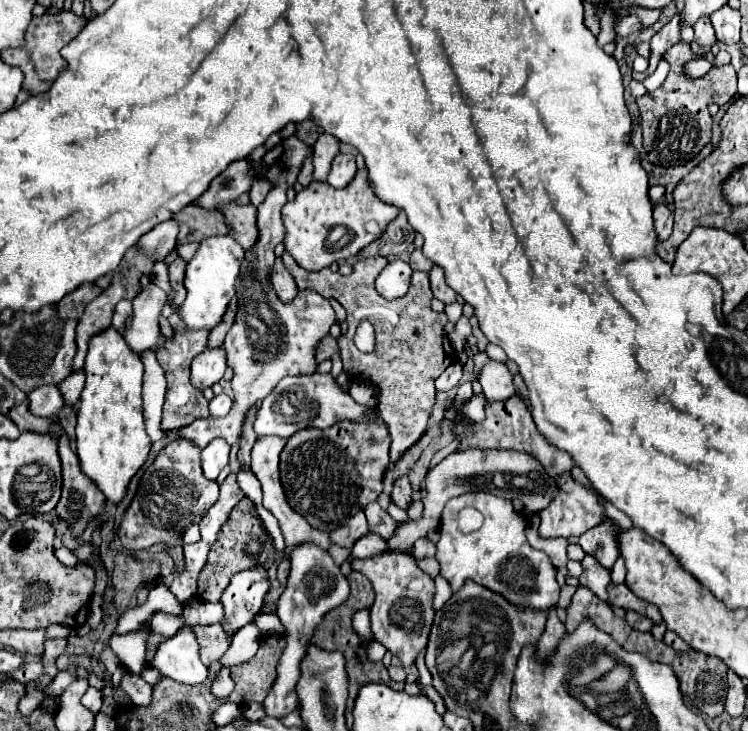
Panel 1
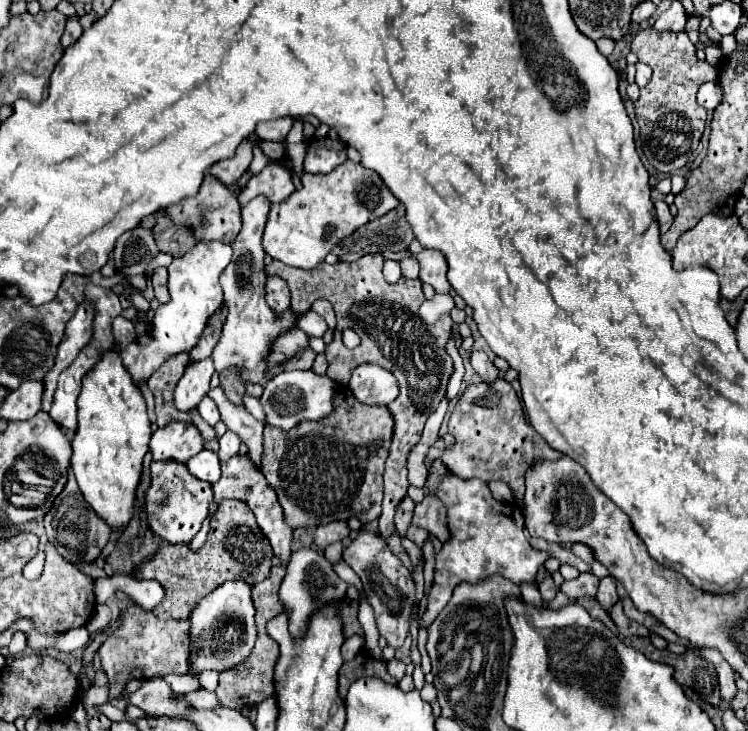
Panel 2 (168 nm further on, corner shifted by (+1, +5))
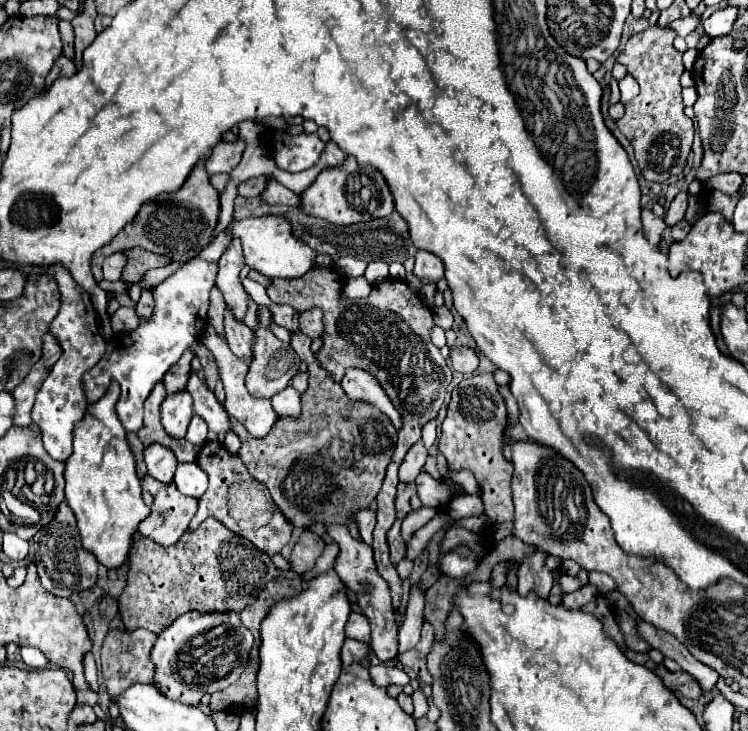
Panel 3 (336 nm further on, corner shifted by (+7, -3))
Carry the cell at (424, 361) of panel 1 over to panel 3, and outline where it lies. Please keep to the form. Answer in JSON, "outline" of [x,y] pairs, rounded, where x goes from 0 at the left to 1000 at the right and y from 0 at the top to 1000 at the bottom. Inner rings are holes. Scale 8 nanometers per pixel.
{"outline":[[[416,367],[408,378],[402,380],[392,380],[392,383],[362,383],[362,389],[357,391],[357,402],[362,408],[362,413],[368,416],[386,416],[392,419],[397,427],[408,427],[418,419],[432,421],[432,476],[426,479],[424,492],[429,495],[429,501],[440,509],[440,514],[445,514],[451,523],[456,523],[456,514],[461,514],[461,509],[467,503],[483,503],[496,509],[517,534],[525,555],[531,558],[531,564],[536,564],[536,575],[539,583],[533,585],[533,602],[531,602],[531,613],[528,621],[523,627],[523,635],[517,637],[517,651],[515,659],[504,676],[504,720],[499,728],[499,755],[501,755],[501,769],[507,774],[507,782],[512,785],[512,791],[520,796],[523,813],[525,813],[525,826],[528,832],[533,829],[536,821],[536,791],[531,785],[531,780],[525,777],[523,766],[520,766],[520,747],[517,747],[517,725],[523,722],[523,714],[528,711],[528,673],[531,673],[531,640],[539,629],[539,624],[544,621],[544,616],[563,602],[563,588],[566,583],[584,569],[592,547],[595,547],[595,534],[603,525],[606,509],[598,501],[598,492],[590,487],[590,479],[576,468],[576,449],[579,449],[579,427],[568,419],[566,408],[560,402],[555,402],[539,383],[515,383],[509,389],[499,389],[496,402],[491,408],[461,408],[459,405],[459,380],[456,375],[451,375],[448,369],[432,369],[432,367]]]}

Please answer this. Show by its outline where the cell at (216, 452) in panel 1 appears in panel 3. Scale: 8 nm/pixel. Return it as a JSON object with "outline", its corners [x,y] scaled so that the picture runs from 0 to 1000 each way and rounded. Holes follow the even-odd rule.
{"outline":[[[239,635],[231,659],[237,662],[242,676],[258,681],[269,681],[269,676],[274,676],[274,668],[279,665],[277,648],[263,635]]]}

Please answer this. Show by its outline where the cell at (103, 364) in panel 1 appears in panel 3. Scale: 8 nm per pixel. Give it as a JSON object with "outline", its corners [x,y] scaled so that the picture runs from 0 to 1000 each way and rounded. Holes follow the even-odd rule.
{"outline":[[[151,523],[130,550],[116,555],[116,566],[98,585],[98,621],[90,627],[84,648],[87,684],[103,706],[114,752],[124,755],[143,777],[159,777],[170,766],[175,736],[186,714],[199,703],[189,681],[189,659],[170,605],[170,588],[154,564],[156,547],[159,525]]]}

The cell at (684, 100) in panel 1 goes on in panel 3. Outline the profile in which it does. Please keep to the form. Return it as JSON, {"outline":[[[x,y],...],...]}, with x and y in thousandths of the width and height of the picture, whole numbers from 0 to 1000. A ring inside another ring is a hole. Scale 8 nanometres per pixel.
{"outline":[[[868,36],[862,44],[844,49],[825,79],[857,118],[854,131],[836,142],[836,159],[825,164],[825,172],[844,192],[860,244],[870,249],[892,249],[897,241],[905,241],[916,230],[926,197],[929,175],[926,164],[913,153],[913,118],[908,112],[916,93],[910,88],[910,74],[900,66],[902,52],[905,44],[897,38]]]}

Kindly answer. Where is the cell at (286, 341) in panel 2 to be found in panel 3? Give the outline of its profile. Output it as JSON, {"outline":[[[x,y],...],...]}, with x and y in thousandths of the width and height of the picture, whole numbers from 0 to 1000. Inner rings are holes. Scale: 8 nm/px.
{"outline":[[[306,424],[301,427],[301,460],[303,460],[303,471],[309,476],[309,482],[325,492],[328,498],[336,498],[338,492],[338,471],[341,471],[341,460],[338,451],[328,443],[320,443]]]}

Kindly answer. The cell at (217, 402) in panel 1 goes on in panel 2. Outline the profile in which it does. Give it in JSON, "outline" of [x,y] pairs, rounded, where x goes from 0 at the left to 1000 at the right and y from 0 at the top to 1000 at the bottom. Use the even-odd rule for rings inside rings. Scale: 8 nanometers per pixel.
{"outline":[[[274,542],[274,544],[269,547],[269,553],[263,555],[263,564],[271,569],[271,575],[274,575],[279,583],[287,583],[287,580],[293,577],[293,561],[290,561],[287,550],[285,550],[279,542]]]}

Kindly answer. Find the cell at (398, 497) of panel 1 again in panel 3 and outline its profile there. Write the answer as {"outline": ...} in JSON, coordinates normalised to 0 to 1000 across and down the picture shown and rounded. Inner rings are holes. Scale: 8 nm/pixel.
{"outline":[[[531,709],[523,720],[523,725],[517,728],[517,739],[520,739],[520,750],[523,750],[523,769],[531,774],[531,769],[541,761],[541,741],[533,731],[533,722],[536,722],[536,711]]]}

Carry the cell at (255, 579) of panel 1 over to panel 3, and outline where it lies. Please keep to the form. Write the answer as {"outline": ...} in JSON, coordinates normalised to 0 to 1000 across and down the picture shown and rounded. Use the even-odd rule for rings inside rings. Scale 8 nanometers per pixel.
{"outline":[[[250,837],[221,859],[205,884],[210,941],[223,949],[223,955],[263,966],[271,949],[301,944],[320,930],[333,906],[336,886],[338,870],[317,837]]]}

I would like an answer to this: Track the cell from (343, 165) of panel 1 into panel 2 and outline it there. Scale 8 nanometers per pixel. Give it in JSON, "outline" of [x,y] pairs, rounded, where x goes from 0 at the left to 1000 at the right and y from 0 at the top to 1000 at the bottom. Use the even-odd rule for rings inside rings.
{"outline":[[[418,189],[410,194],[410,211],[405,219],[408,235],[443,235],[448,227],[464,219],[461,197],[443,189]]]}

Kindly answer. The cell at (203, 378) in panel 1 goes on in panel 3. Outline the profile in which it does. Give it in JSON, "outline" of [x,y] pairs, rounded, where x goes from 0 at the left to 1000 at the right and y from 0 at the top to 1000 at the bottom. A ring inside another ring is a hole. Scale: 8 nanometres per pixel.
{"outline":[[[250,534],[231,536],[215,555],[215,577],[226,596],[245,599],[258,569],[258,542]]]}

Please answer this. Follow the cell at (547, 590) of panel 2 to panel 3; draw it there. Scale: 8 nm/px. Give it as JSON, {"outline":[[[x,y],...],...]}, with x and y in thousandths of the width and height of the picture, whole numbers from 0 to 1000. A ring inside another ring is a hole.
{"outline":[[[723,752],[705,758],[691,780],[694,815],[705,815],[707,810],[715,810],[721,818],[731,818],[734,807],[739,802],[739,785],[729,777],[729,758]]]}

